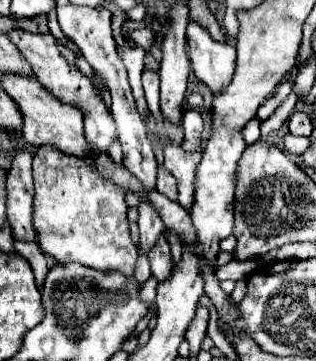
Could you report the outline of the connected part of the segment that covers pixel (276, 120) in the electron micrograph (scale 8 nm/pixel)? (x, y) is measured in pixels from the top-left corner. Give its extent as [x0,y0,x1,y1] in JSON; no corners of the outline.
[260,92,298,130]

